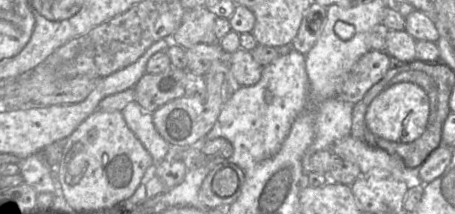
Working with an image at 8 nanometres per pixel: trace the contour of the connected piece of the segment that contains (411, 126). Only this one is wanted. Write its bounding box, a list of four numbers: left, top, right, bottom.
[365,82,430,143]

